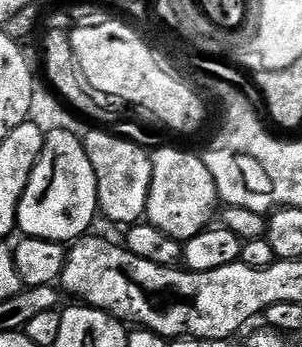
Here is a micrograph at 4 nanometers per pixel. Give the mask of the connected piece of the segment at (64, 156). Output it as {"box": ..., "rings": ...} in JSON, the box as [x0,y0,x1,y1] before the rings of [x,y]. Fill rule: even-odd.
{"box":[17,132,100,245],"rings":[[[49,132],[45,135],[41,157],[29,177],[29,185],[25,185],[25,193],[19,202],[17,227],[28,239],[44,239],[54,243],[70,245],[76,239],[83,238],[92,230],[95,215],[100,214],[99,194],[97,193],[97,177],[93,173],[93,165],[89,161],[83,140],[73,132]]]}

